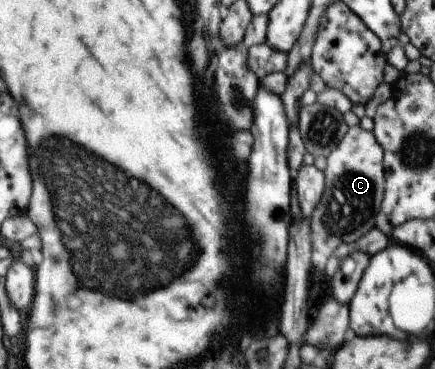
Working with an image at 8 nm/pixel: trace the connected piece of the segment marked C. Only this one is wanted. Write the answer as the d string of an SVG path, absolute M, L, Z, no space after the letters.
M358 124L347 126L338 145L325 157L324 193L311 215L311 265L322 272L328 257L339 243L354 243L374 227L383 198L385 169L383 149L373 132L362 130Z

